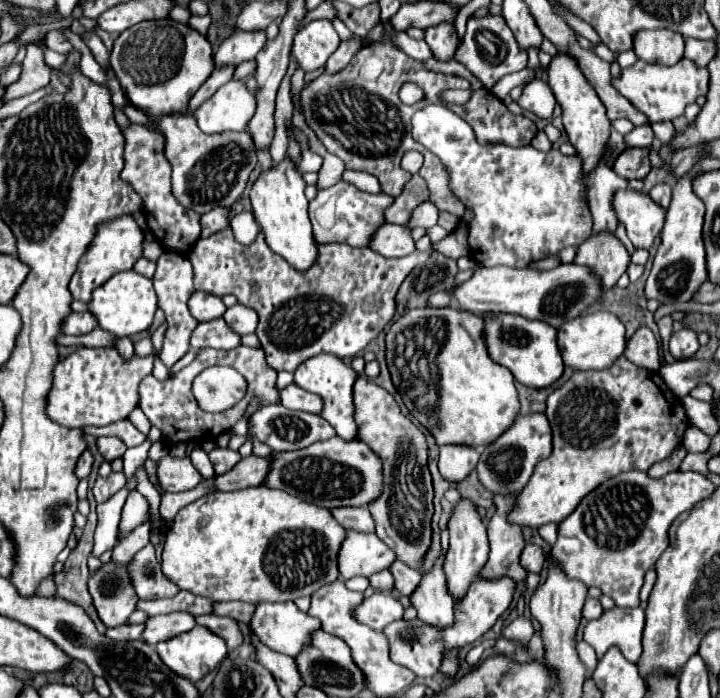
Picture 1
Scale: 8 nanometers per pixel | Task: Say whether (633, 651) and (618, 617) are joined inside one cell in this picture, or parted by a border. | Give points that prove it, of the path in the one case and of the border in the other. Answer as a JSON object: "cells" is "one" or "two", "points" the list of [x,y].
{"cells":"one","points":[[626,635]]}

